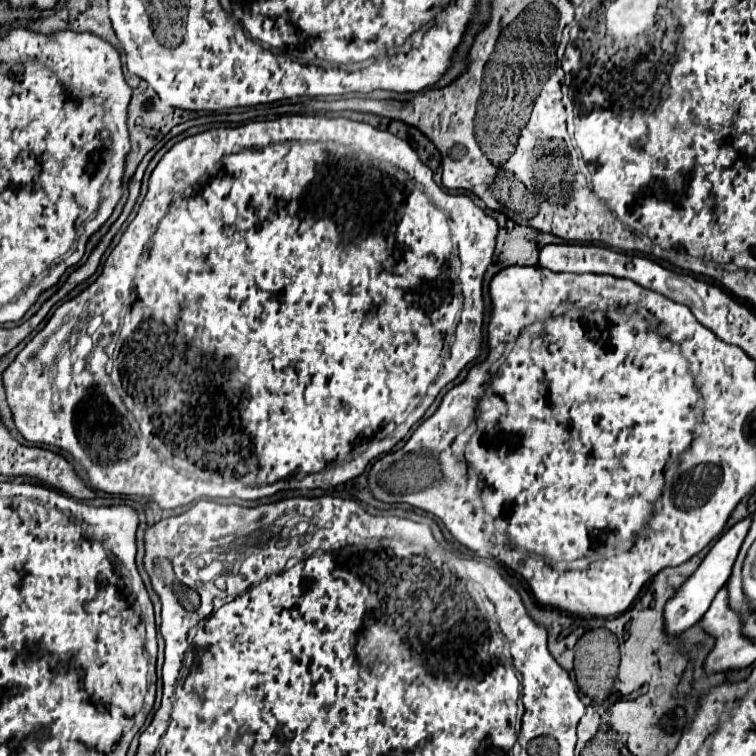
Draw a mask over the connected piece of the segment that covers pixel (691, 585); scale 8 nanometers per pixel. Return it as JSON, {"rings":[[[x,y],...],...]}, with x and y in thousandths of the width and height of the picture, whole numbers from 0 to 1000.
{"rings":[[[988,683],[988,685],[983,685],[980,690],[975,690],[970,698],[964,698],[962,704],[956,704],[956,706],[951,709],[951,714],[940,722],[940,728],[938,728],[938,733],[933,735],[933,741],[927,743],[927,749],[919,754],[919,759],[917,759],[917,762],[901,775],[901,780],[880,799],[880,828],[882,828],[882,836],[885,836],[885,839],[901,839],[901,836],[906,836],[909,831],[919,828],[919,825],[930,817],[930,812],[935,810],[935,804],[938,804],[940,794],[946,791],[948,780],[951,780],[951,778],[964,767],[964,762],[967,762],[967,751],[970,751],[970,746],[972,746],[972,738],[975,738],[975,733],[978,733],[978,725],[980,725],[980,720],[983,720],[988,704],[991,704],[993,688],[996,688],[996,685]]]}

